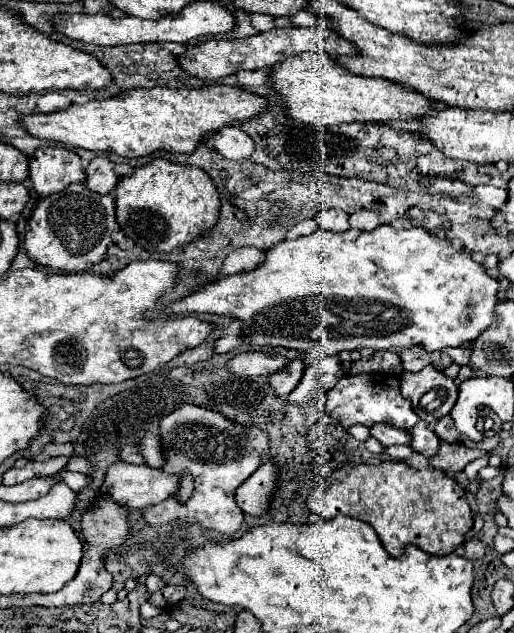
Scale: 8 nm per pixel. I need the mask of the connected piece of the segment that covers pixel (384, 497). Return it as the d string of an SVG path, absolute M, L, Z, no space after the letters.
M381 461L379 465L345 465L325 483L317 485L307 507L321 519L349 515L369 523L389 555L399 557L405 545L417 545L431 555L453 553L473 527L473 513L465 489L439 469L415 469L405 461Z

